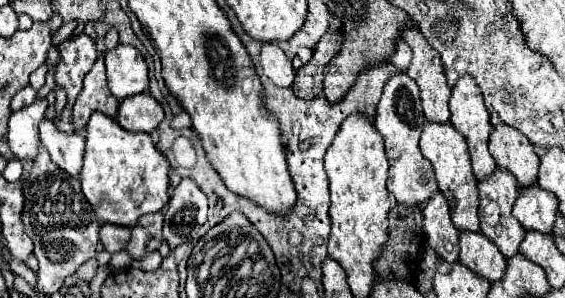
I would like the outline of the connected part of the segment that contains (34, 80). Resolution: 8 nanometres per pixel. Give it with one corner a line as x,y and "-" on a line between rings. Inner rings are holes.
42,64
42,68
38,68
38,70
36,70
36,72
30,76
30,86
32,86
36,92
40,92
40,90
42,90
46,72
48,72
48,66
46,66
46,64

